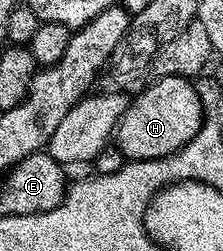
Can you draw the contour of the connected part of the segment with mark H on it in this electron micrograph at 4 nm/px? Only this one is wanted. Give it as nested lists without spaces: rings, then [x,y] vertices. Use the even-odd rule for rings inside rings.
[[[157,77],[149,89],[133,96],[128,103],[128,110],[122,115],[114,134],[115,144],[120,146],[128,161],[158,159],[176,153],[202,127],[206,120],[204,104],[195,84],[186,77]]]

